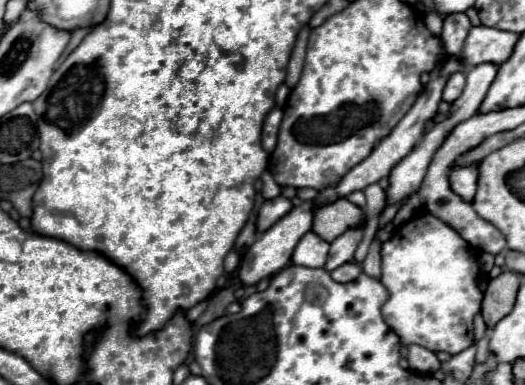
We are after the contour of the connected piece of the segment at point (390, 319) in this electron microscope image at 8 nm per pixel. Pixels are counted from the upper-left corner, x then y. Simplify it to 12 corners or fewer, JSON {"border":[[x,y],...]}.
{"border":[[420,215],[380,249],[402,345],[472,345],[480,261]]}

